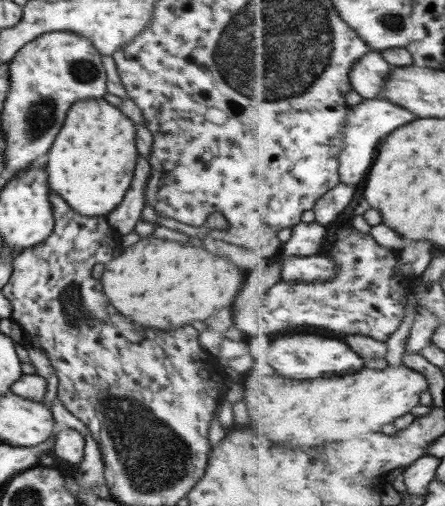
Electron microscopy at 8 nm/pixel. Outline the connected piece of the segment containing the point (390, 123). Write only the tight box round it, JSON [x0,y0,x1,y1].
[340,99,416,186]

